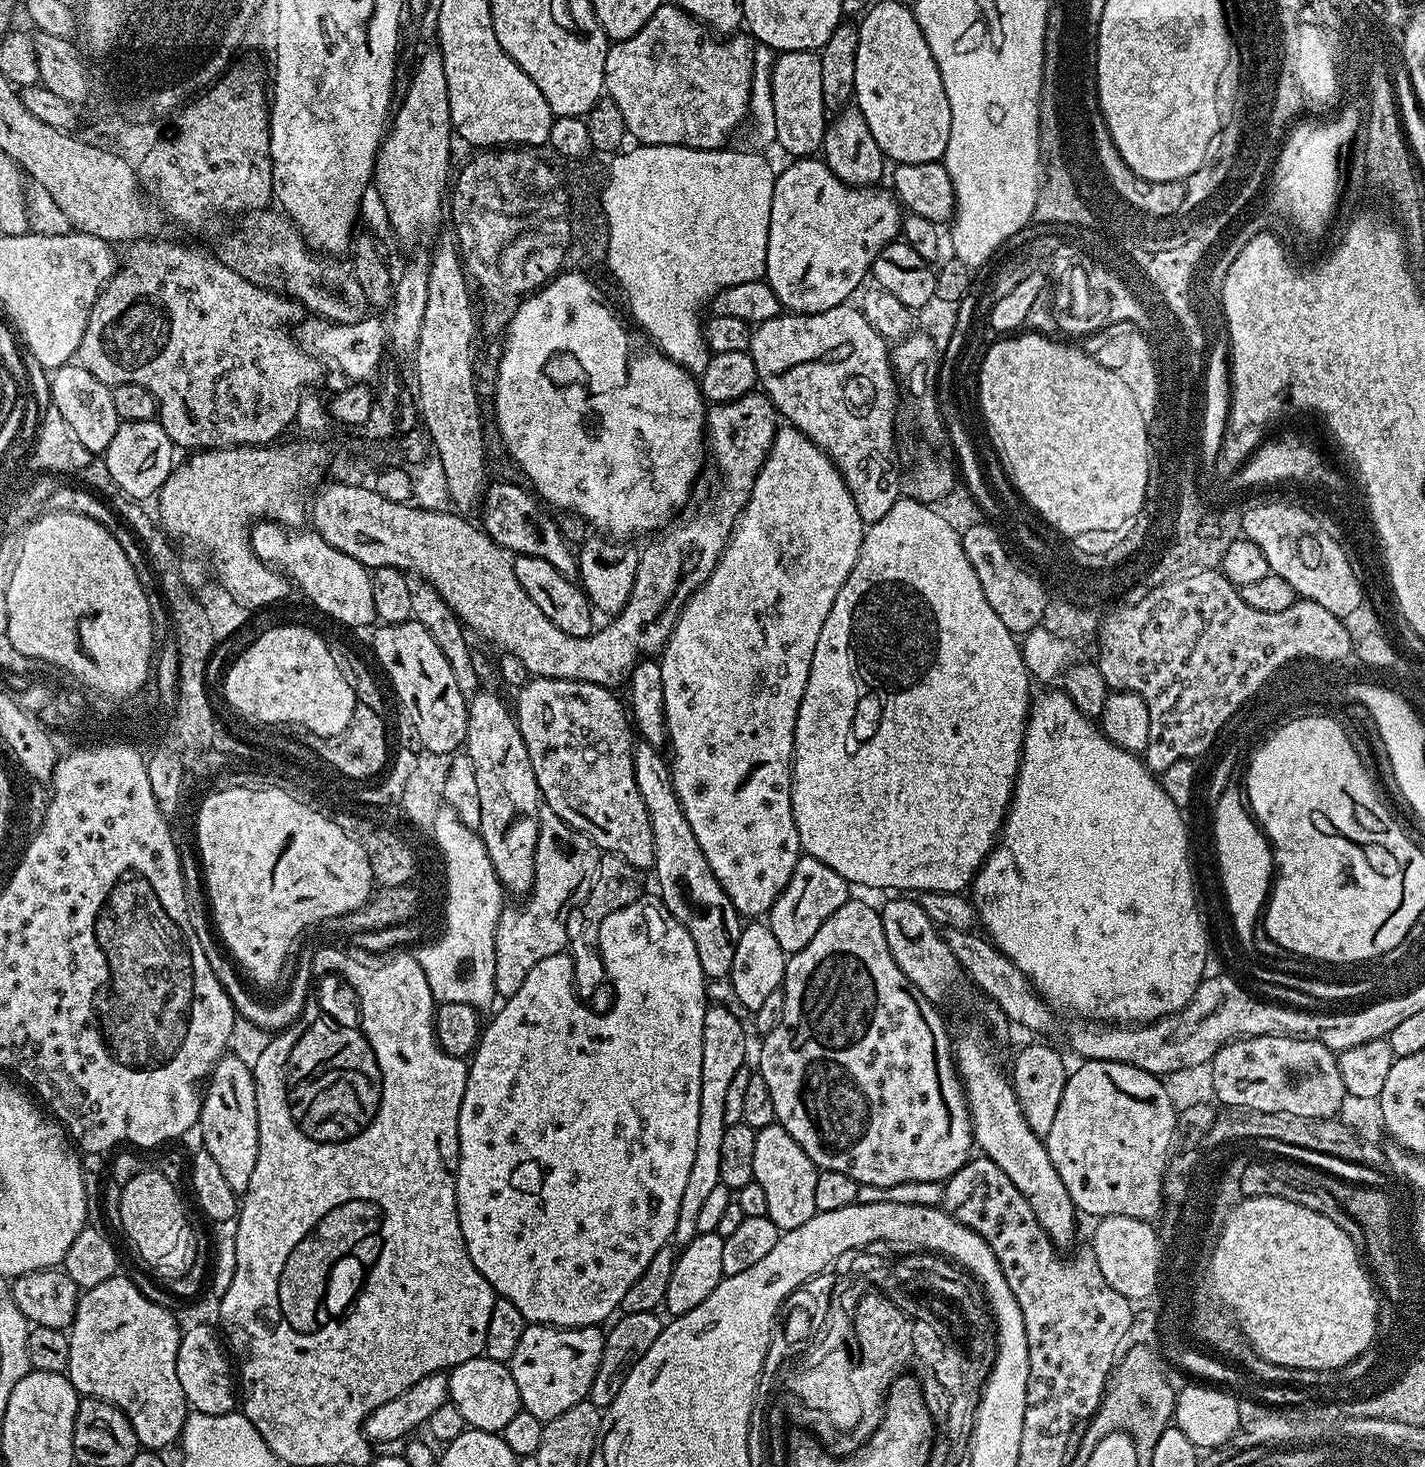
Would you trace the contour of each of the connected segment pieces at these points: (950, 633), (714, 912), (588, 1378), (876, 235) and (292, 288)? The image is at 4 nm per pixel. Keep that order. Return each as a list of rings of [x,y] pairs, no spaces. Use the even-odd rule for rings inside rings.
[[[897,498],[876,524],[867,525],[858,562],[854,570],[850,570],[850,578],[842,582],[842,590],[838,590],[838,598],[834,598],[834,606],[830,606],[826,622],[822,622],[822,634],[818,634],[818,646],[814,646],[814,658],[806,678],[806,694],[802,694],[798,722],[794,722],[794,826],[798,830],[803,855],[818,858],[818,862],[826,862],[826,866],[847,880],[849,885],[897,888],[895,891],[900,894],[963,893],[980,873],[980,867],[1000,839],[1004,815],[1008,812],[1020,769],[1020,755],[1024,745],[1024,731],[1028,725],[1030,701],[1034,696],[1034,684],[1029,677],[1017,637],[1003,624],[1002,618],[994,614],[990,602],[986,602],[986,594],[982,594],[982,582],[978,582],[978,574],[974,574],[974,566],[970,566],[970,558],[966,558],[961,533],[936,514],[927,503],[915,498],[904,499]]]
[[[640,738],[632,745],[632,757],[634,780],[638,782],[642,802],[646,802],[646,814],[654,834],[654,873],[660,887],[658,898],[666,910],[686,926],[686,934],[694,938],[694,950],[698,950],[698,962],[702,962],[705,977],[709,981],[731,977],[734,946],[738,946],[742,917],[730,902],[726,890],[722,890],[718,878],[714,878],[706,854],[702,854],[702,846],[698,846],[698,838],[694,838],[694,830],[690,830],[690,822],[686,822],[686,814],[672,789],[670,764],[665,753]]]
[[[529,1323],[524,1329],[518,1350],[514,1350],[510,1367],[514,1374],[514,1382],[518,1382],[520,1407],[525,1412],[534,1414],[534,1418],[542,1421],[558,1418],[570,1406],[588,1399],[588,1391],[594,1382],[594,1374],[598,1374],[598,1362],[602,1362],[605,1333],[599,1327],[590,1328],[554,1328],[546,1324]]]
[[[796,158],[788,163],[792,164],[776,172],[764,276],[779,298],[781,309],[792,314],[825,312],[851,301],[852,291],[869,279],[874,258],[901,235],[902,208],[895,195],[883,192],[883,187],[854,188],[843,184],[823,159]]]
[[[257,210],[245,215],[241,220],[244,221],[240,224],[240,232],[226,237],[224,245],[221,246],[220,252],[218,251],[218,259],[223,264],[230,266],[238,274],[242,274],[242,278],[246,278],[252,284],[275,290],[295,300],[301,309],[308,311],[309,308],[312,311],[309,313],[330,320],[334,324],[353,324],[369,315],[370,309],[366,295],[362,292],[362,287],[358,284],[358,278],[355,277],[351,267],[339,259],[325,258],[309,248],[304,243],[304,237],[300,235],[300,231],[292,225],[291,220],[283,212],[279,210]]]

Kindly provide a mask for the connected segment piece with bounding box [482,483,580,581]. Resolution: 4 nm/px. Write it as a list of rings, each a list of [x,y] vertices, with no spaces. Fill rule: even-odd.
[[[492,483],[485,487],[482,497],[484,531],[500,547],[508,549],[509,553],[542,558],[550,562],[550,566],[554,566],[554,570],[561,572],[566,579],[575,581],[580,575],[577,553],[568,545],[559,526],[540,509],[541,501],[527,487],[524,488],[516,484]]]

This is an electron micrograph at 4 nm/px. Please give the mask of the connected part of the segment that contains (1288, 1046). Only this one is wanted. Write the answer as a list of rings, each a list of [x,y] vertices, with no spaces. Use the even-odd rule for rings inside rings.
[[[1245,1036],[1224,1044],[1209,1061],[1212,1074],[1212,1091],[1222,1096],[1231,1106],[1249,1107],[1260,1111],[1281,1111],[1299,1114],[1301,1118],[1332,1118],[1337,1115],[1340,1103],[1346,1100],[1342,1070],[1338,1070],[1337,1053],[1331,1052],[1322,1042],[1300,1040],[1297,1036]]]

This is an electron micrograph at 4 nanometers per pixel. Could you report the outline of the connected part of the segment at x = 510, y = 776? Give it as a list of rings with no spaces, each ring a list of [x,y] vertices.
[[[477,691],[468,700],[468,739],[466,753],[473,763],[478,784],[481,824],[479,834],[494,862],[505,893],[532,891],[536,877],[536,847],[540,837],[542,797],[530,766],[530,754],[516,724],[513,709],[492,692]]]

